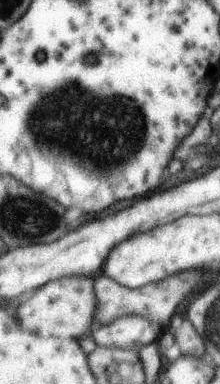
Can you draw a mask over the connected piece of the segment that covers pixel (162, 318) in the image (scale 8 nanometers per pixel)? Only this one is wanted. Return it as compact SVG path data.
M183 271L183 273L171 275L163 281L150 283L145 287L128 288L123 284L117 283L114 279L109 279L106 275L101 275L95 281L95 295L98 296L98 323L95 325L107 325L116 319L127 317L130 315L139 315L149 319L156 326L169 325L169 321L173 321L171 317L175 315L177 307L181 305L181 301L191 295L191 291L195 291L195 287L199 287L201 283L201 275L199 271Z

